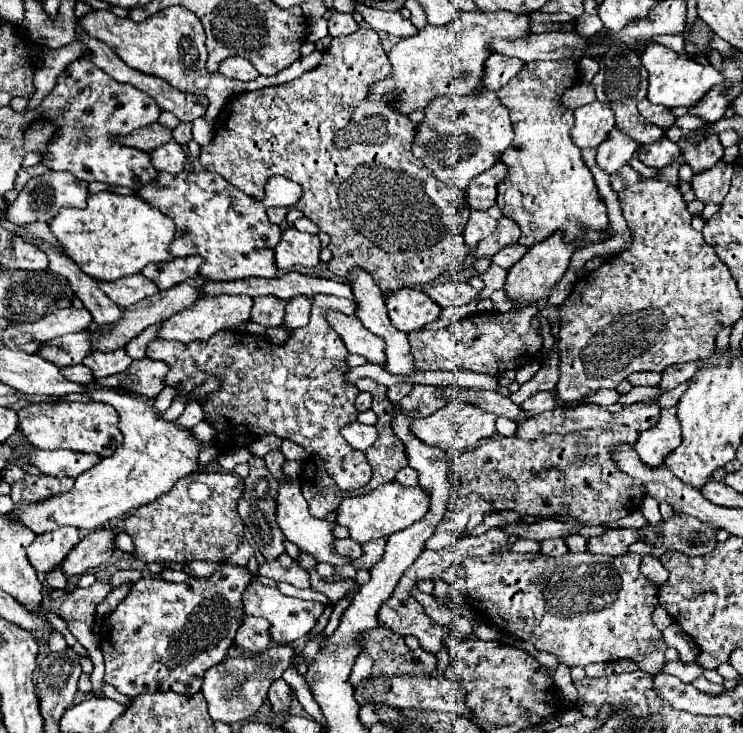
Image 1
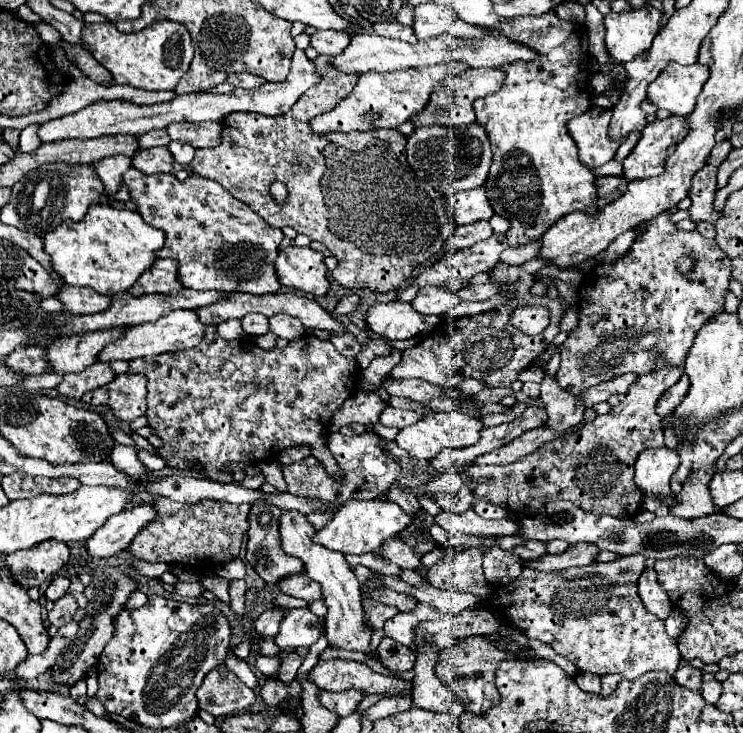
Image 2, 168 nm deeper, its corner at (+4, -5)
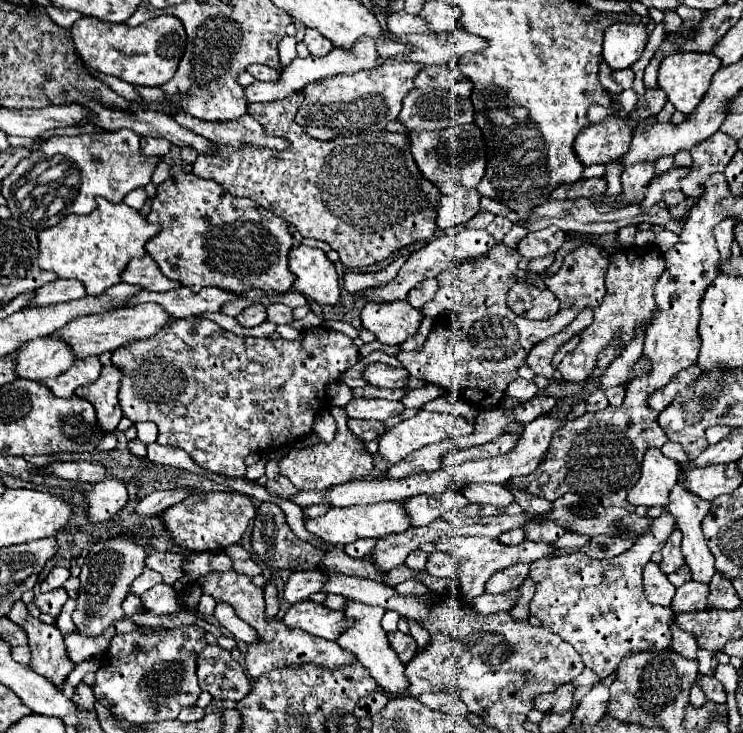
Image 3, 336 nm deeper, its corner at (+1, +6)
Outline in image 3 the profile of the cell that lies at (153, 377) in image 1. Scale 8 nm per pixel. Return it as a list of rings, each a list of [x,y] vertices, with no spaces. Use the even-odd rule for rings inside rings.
[[[103,366],[101,376],[93,384],[87,384],[85,388],[77,388],[77,392],[75,392],[79,398],[91,400],[91,404],[95,406],[95,412],[97,412],[97,420],[101,420],[101,428],[105,428],[105,432],[113,432],[117,428],[121,416],[123,416],[123,410],[121,410],[121,404],[119,404],[121,378],[123,378],[123,372],[119,368]]]

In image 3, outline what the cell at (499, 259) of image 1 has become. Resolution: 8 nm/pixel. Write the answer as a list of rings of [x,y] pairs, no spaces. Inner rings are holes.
[[[549,226],[537,232],[529,232],[517,244],[517,252],[525,258],[539,258],[557,252],[563,242],[565,242],[565,232],[561,232],[557,226]]]

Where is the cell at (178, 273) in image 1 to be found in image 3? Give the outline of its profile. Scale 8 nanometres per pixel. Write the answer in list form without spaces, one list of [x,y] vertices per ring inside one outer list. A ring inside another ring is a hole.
[[[149,254],[131,260],[129,268],[125,268],[125,272],[121,274],[121,280],[127,284],[141,284],[145,290],[157,290],[157,292],[181,286],[181,282],[169,280]]]

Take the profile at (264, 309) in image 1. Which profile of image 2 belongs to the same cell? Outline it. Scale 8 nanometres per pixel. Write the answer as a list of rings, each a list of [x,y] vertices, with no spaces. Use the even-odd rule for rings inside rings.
[[[250,313],[242,317],[242,329],[248,335],[266,335],[268,333],[268,317],[258,315],[258,313]]]

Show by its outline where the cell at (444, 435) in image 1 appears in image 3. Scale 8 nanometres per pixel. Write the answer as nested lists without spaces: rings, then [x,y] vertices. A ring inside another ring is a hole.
[[[419,410],[413,418],[409,420],[401,420],[397,426],[393,426],[391,430],[385,432],[385,436],[381,438],[379,442],[379,452],[391,462],[391,464],[397,464],[401,460],[405,460],[411,452],[427,446],[427,444],[433,444],[433,442],[441,442],[441,440],[447,440],[447,438],[453,438],[453,436],[461,436],[461,434],[469,434],[473,432],[475,428],[475,422],[473,420],[467,420],[467,418],[455,418],[455,416],[449,416],[449,414],[437,414],[437,412],[427,412],[427,410]]]

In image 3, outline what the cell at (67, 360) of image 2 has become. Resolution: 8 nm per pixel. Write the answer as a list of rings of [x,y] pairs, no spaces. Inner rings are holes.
[[[43,336],[23,344],[17,358],[17,376],[29,380],[47,380],[69,370],[77,360],[71,344],[63,338]]]

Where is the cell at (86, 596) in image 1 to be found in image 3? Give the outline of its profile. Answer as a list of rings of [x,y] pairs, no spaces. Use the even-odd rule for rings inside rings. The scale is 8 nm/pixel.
[[[57,588],[57,590],[53,590],[53,592],[47,592],[47,594],[39,594],[39,596],[35,596],[35,604],[41,608],[41,612],[45,612],[45,614],[51,614],[51,616],[59,616],[59,612],[61,612],[61,608],[63,608],[63,604],[67,602],[67,590],[65,588]]]

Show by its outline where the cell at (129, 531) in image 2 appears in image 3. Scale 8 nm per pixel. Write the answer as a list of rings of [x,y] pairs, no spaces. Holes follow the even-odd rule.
[[[175,488],[175,490],[163,490],[163,492],[151,492],[147,494],[143,500],[137,502],[135,506],[135,516],[141,518],[153,518],[159,516],[163,510],[167,510],[169,506],[181,502],[185,496],[191,494],[191,488]]]

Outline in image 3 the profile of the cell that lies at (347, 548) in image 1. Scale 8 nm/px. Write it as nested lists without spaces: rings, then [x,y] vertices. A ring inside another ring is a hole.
[[[517,564],[513,568],[501,570],[501,572],[493,574],[487,580],[485,592],[489,592],[489,594],[505,594],[509,590],[515,590],[515,588],[519,588],[523,584],[523,580],[527,578],[527,572],[529,572],[527,564]]]

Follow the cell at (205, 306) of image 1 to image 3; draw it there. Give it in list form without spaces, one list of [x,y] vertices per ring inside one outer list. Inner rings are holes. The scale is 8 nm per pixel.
[[[145,302],[145,304],[127,306],[127,308],[117,308],[117,310],[105,312],[105,314],[93,314],[93,316],[85,316],[85,318],[81,316],[79,320],[73,320],[73,324],[61,328],[61,332],[57,332],[55,336],[63,338],[63,340],[71,340],[73,352],[79,358],[87,358],[87,356],[101,356],[103,352],[111,352],[111,350],[117,350],[131,342],[151,338],[151,336],[159,334],[165,326],[169,326],[171,320],[175,320],[175,316],[171,316],[159,304]]]

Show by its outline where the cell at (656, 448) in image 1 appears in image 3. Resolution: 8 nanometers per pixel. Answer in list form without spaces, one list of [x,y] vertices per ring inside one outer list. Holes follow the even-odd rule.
[[[649,448],[643,458],[641,478],[627,494],[629,502],[635,506],[667,506],[669,492],[675,486],[679,472],[679,462],[667,458],[657,448]]]

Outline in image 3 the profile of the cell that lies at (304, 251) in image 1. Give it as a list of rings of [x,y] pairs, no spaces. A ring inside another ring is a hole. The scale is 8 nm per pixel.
[[[299,244],[289,250],[289,270],[295,274],[293,290],[317,304],[339,302],[339,278],[333,262],[319,248]]]

